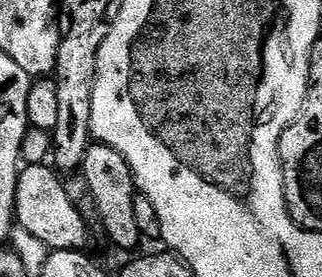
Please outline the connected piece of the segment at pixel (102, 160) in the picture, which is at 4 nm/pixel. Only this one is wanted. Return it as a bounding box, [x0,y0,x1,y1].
[80,144,142,250]

